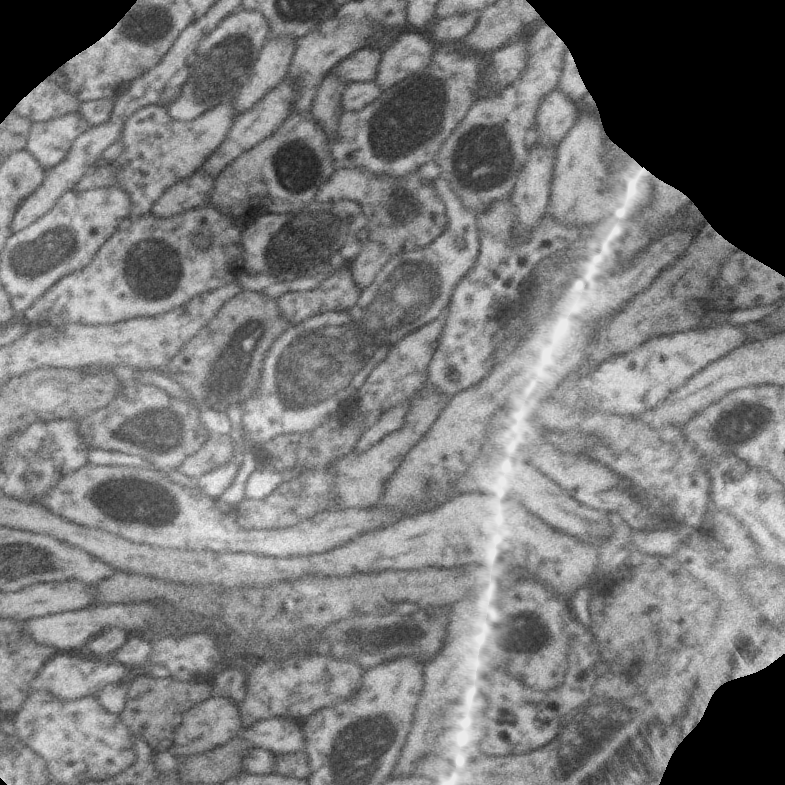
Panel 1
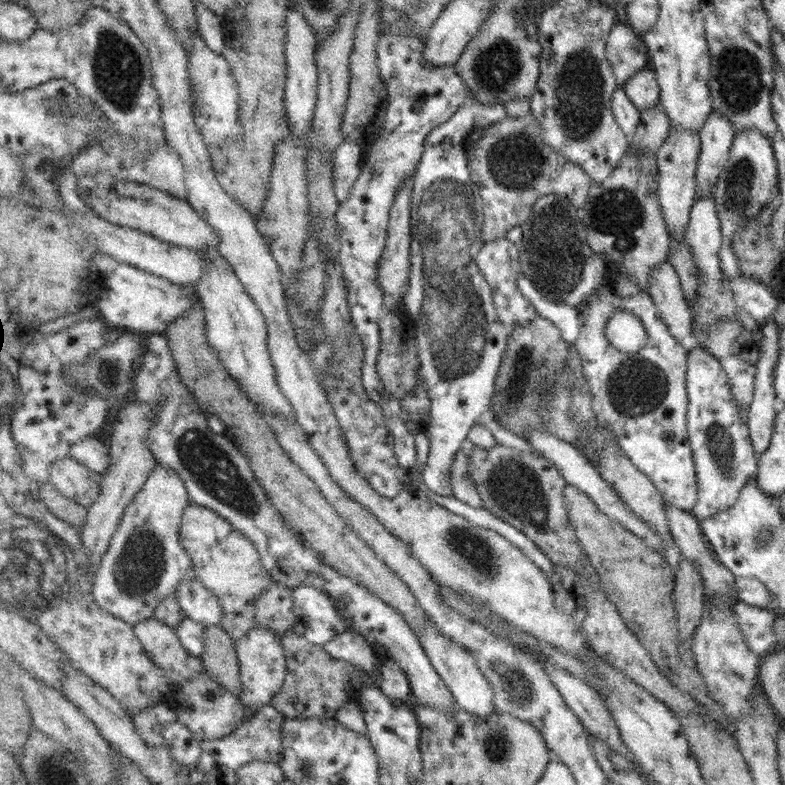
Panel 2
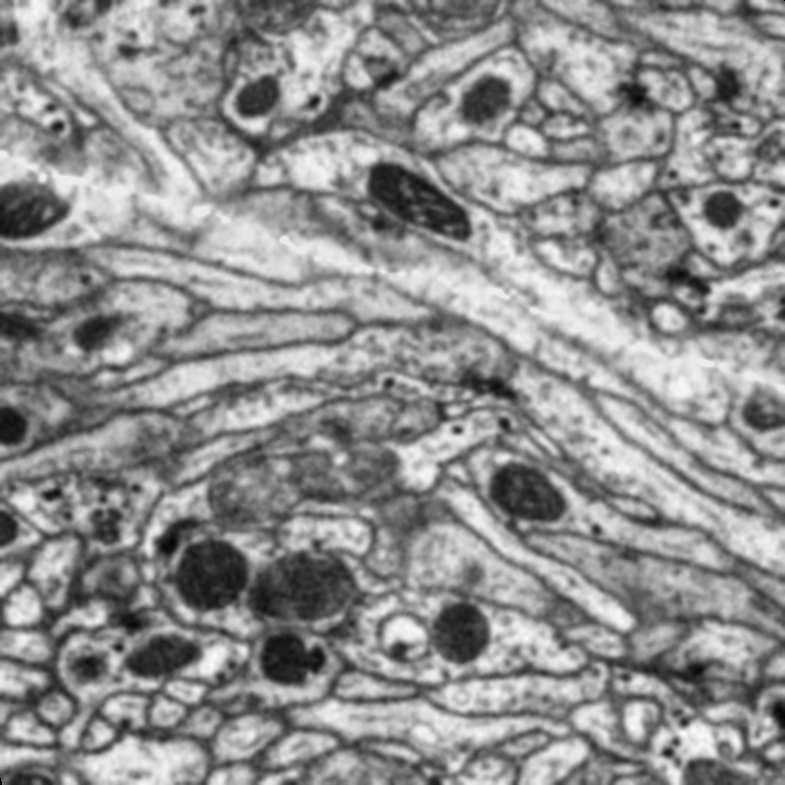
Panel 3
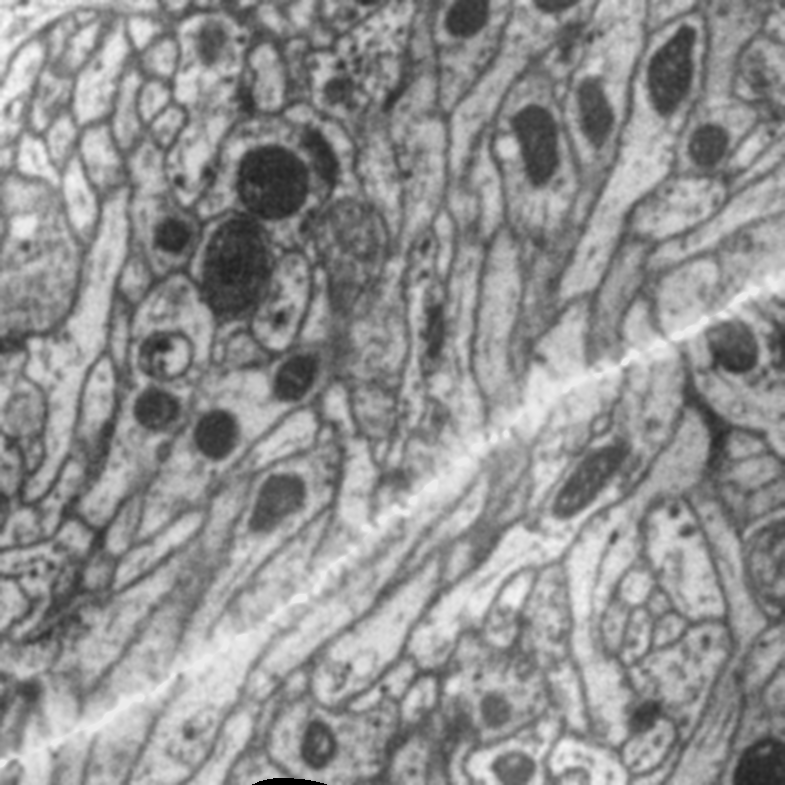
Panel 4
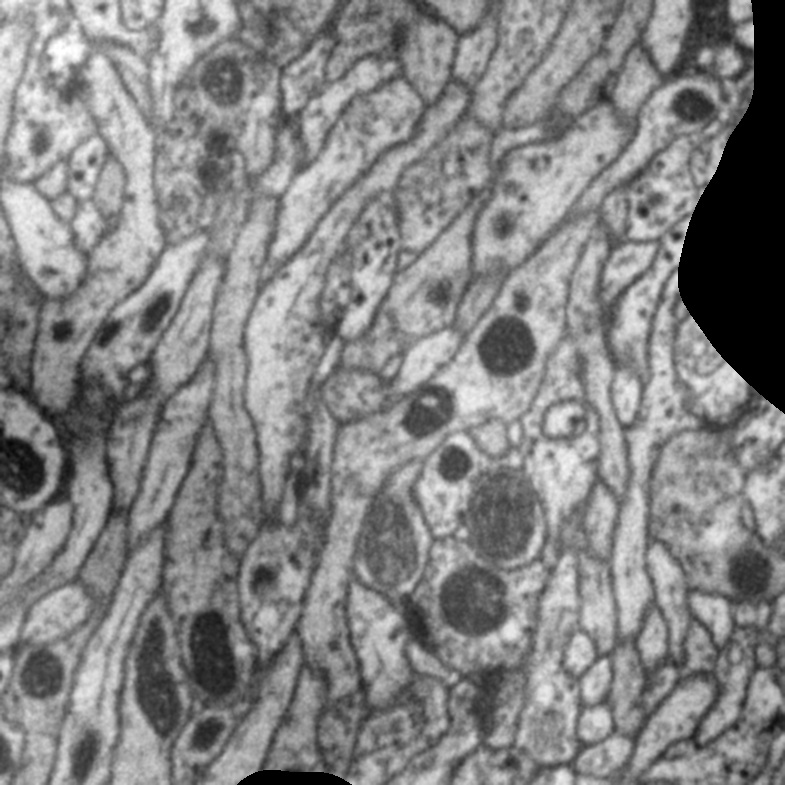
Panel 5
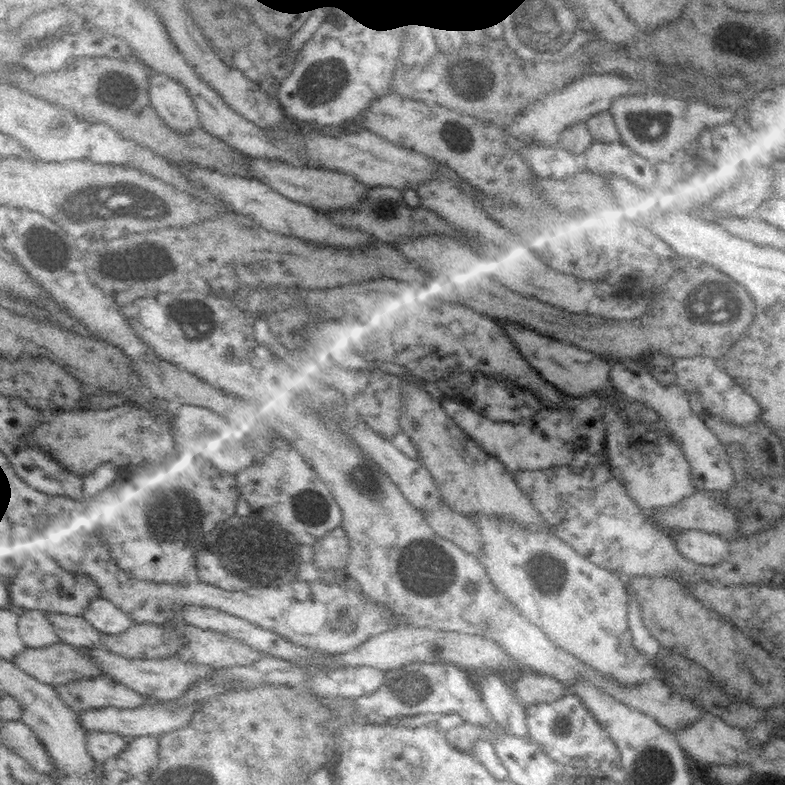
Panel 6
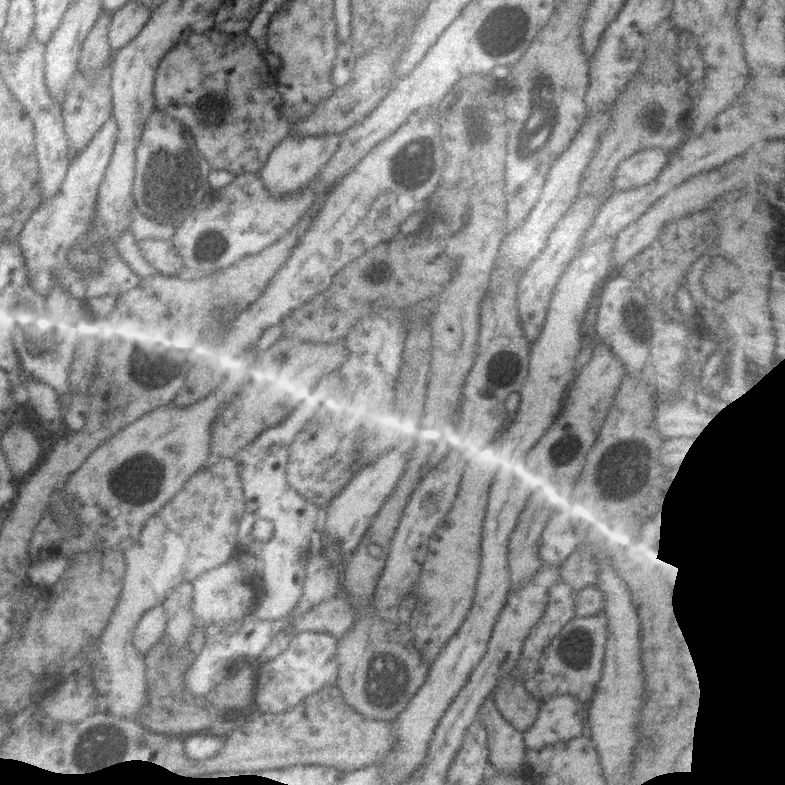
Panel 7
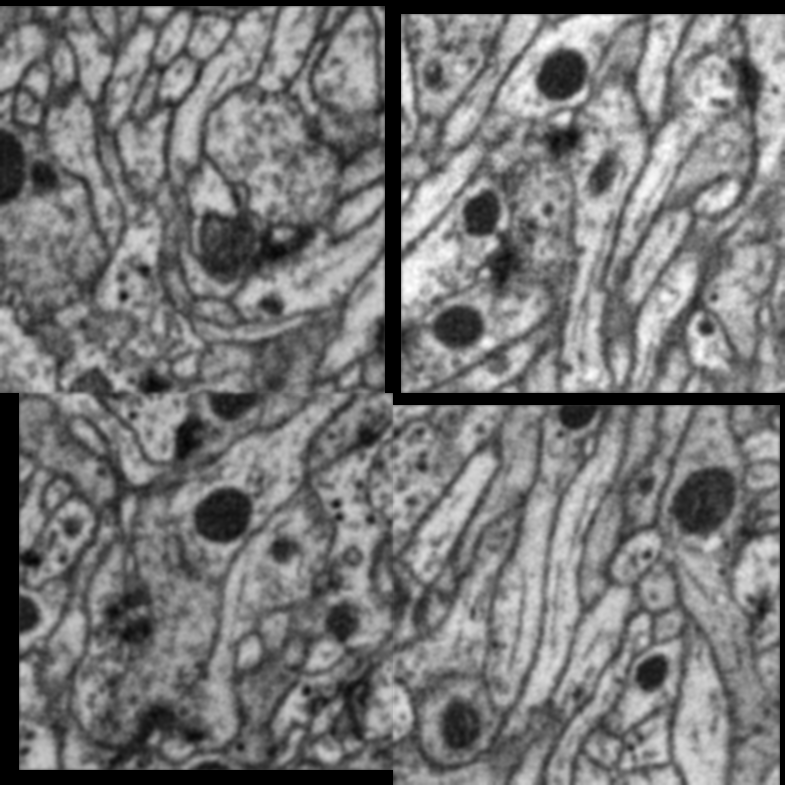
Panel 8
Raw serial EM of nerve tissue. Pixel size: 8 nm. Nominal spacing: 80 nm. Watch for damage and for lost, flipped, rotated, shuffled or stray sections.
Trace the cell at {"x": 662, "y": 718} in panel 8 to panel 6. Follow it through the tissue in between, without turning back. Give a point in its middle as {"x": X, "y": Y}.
{"x": 725, "y": 145}

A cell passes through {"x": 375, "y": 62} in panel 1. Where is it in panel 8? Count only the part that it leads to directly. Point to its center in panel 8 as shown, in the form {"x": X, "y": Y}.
{"x": 174, "y": 34}

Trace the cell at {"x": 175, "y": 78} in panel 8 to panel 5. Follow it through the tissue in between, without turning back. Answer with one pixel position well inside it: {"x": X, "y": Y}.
{"x": 579, "y": 653}

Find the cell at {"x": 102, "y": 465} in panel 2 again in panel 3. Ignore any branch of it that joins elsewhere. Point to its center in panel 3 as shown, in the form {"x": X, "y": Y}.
{"x": 356, "y": 74}

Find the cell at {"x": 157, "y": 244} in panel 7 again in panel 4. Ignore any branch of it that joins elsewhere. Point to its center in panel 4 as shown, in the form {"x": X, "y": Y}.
{"x": 242, "y": 350}

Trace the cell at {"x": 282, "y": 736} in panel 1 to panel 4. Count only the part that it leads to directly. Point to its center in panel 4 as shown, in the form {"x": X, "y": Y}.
{"x": 636, "y": 586}

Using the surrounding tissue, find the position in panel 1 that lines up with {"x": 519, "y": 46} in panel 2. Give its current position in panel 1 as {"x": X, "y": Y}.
{"x": 484, "y": 126}

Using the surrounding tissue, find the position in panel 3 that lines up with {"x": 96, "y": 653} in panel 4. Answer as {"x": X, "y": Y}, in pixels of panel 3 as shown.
{"x": 710, "y": 634}

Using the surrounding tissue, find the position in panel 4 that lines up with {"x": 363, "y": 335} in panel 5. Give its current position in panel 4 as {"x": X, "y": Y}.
{"x": 360, "y": 457}

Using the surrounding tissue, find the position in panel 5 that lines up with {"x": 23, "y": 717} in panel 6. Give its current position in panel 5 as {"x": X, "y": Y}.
{"x": 681, "y": 738}

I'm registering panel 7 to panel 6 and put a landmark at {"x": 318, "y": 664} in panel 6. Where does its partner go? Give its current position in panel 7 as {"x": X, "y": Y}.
{"x": 51, "y": 236}

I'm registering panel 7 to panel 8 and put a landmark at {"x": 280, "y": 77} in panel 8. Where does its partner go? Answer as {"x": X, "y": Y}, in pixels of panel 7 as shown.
{"x": 237, "y": 21}

